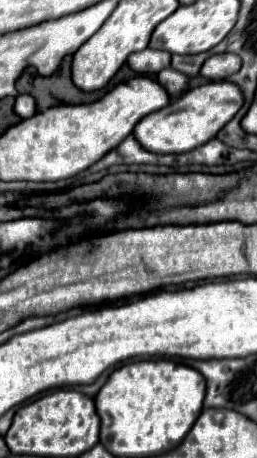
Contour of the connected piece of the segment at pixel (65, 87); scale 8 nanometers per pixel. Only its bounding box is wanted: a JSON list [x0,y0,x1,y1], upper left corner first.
[16,56,104,110]

